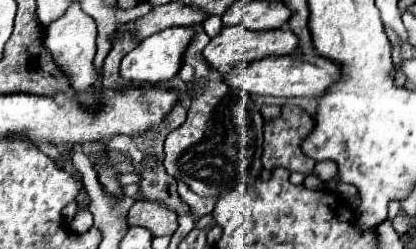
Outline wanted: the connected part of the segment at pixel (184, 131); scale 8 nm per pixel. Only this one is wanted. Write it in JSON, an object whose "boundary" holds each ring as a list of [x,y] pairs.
{"boundary":[[[193,24],[193,32],[195,32],[193,40],[187,46],[185,56],[183,56],[179,78],[183,82],[197,82],[197,78],[205,76],[207,78],[207,82],[205,82],[207,88],[205,88],[205,94],[201,94],[201,98],[197,98],[197,102],[193,102],[193,106],[189,108],[187,120],[167,136],[163,166],[165,166],[167,174],[185,182],[195,194],[223,196],[239,184],[255,182],[255,178],[259,176],[259,172],[261,172],[261,144],[263,144],[263,116],[259,114],[259,108],[251,102],[249,94],[243,94],[241,90],[227,86],[223,76],[217,70],[209,68],[207,62],[201,58],[203,48],[209,44],[209,36],[205,34],[203,26]]]}

